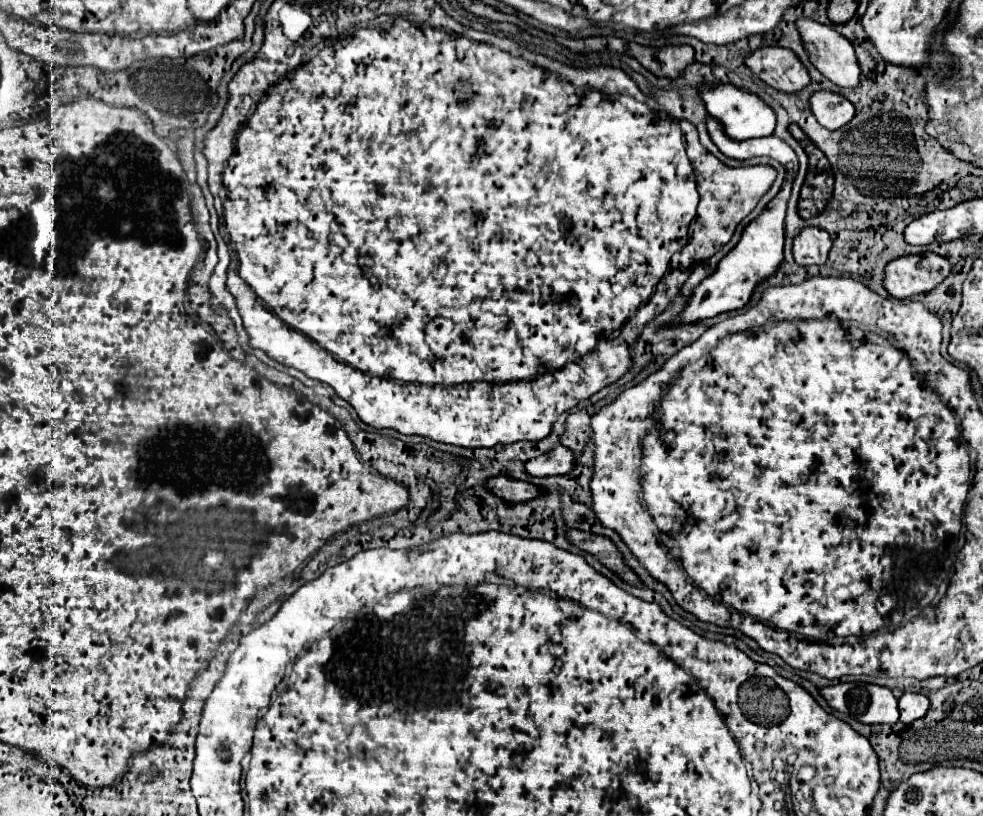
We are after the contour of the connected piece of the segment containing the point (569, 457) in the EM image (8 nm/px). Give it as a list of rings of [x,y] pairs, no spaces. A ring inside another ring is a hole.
[[[558,445],[552,451],[530,459],[524,463],[524,469],[532,477],[550,477],[550,475],[564,475],[574,469],[574,455],[566,447]]]

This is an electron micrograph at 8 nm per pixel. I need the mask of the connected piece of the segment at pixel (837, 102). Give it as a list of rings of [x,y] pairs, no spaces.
[[[820,89],[810,95],[810,111],[814,113],[816,121],[826,129],[838,129],[854,117],[852,103],[840,93],[828,89]]]

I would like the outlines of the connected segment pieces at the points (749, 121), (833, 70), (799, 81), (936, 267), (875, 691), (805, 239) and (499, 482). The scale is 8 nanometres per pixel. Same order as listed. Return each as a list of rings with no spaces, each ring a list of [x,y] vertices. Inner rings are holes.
[[[702,83],[698,91],[704,105],[708,107],[708,113],[724,125],[724,131],[730,139],[744,141],[744,139],[756,139],[756,137],[766,137],[774,133],[774,123],[776,123],[774,111],[758,95],[744,91],[732,83],[724,83],[724,85]]]
[[[798,19],[796,27],[800,31],[804,49],[808,51],[808,57],[812,61],[812,65],[824,75],[828,77],[832,83],[836,83],[838,87],[846,87],[846,89],[856,89],[860,85],[860,67],[858,67],[858,59],[854,55],[854,47],[852,43],[840,35],[838,31],[834,31],[828,25],[816,23],[812,19]]]
[[[784,47],[756,49],[744,63],[766,85],[784,93],[798,93],[810,83],[810,75],[798,55]]]
[[[926,253],[926,255],[904,255],[886,267],[884,287],[896,299],[908,299],[918,293],[926,293],[942,283],[950,273],[948,259]]]
[[[840,683],[820,689],[820,695],[836,711],[854,717],[860,723],[896,723],[898,701],[888,687],[872,683]]]
[[[804,227],[792,245],[794,261],[802,267],[808,265],[824,265],[828,259],[828,251],[832,247],[830,235],[820,227]]]
[[[506,475],[490,477],[488,479],[488,489],[496,497],[500,497],[508,503],[524,503],[524,501],[530,501],[538,495],[538,487],[532,487],[532,483],[516,481],[516,479],[506,477]]]

